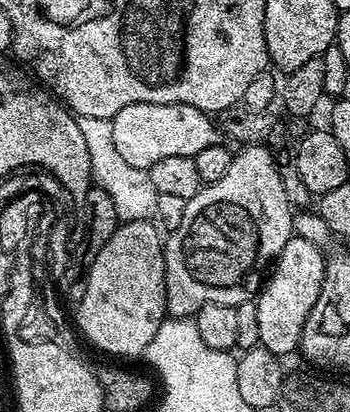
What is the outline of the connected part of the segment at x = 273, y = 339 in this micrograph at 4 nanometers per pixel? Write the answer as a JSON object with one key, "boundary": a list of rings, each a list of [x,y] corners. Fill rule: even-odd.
{"boundary":[[[295,235],[287,236],[280,255],[273,262],[256,298],[256,316],[260,322],[258,344],[279,355],[295,352],[301,343],[305,320],[320,296],[325,277],[323,250],[316,243]]]}

